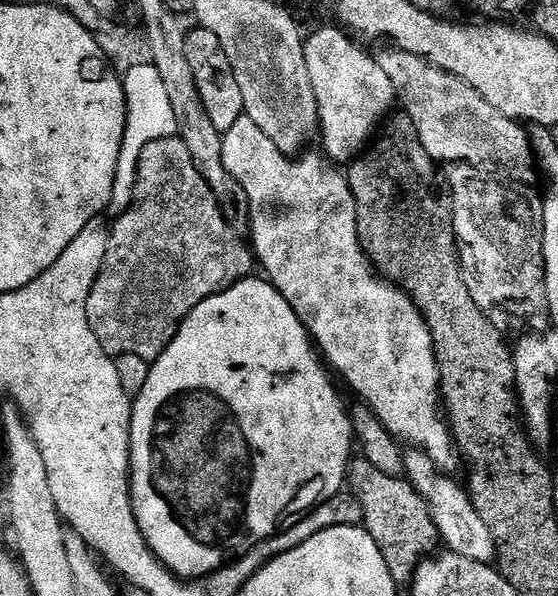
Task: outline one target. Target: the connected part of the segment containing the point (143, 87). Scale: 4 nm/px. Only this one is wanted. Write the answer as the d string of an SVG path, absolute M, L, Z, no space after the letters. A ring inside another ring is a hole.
M153 65L132 68L123 77L125 87L125 134L123 147L119 155L118 178L136 178L139 159L143 155L143 147L147 143L155 143L155 139L167 139L177 136L175 111L171 107L171 99L163 84L163 78Z

